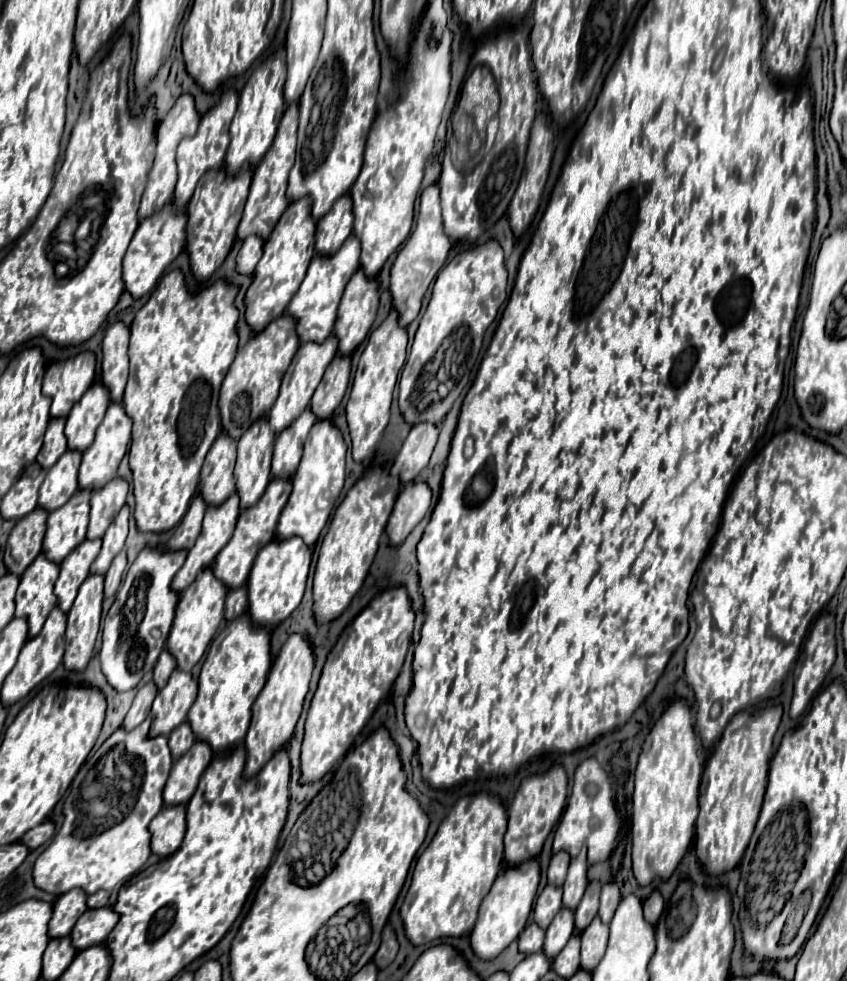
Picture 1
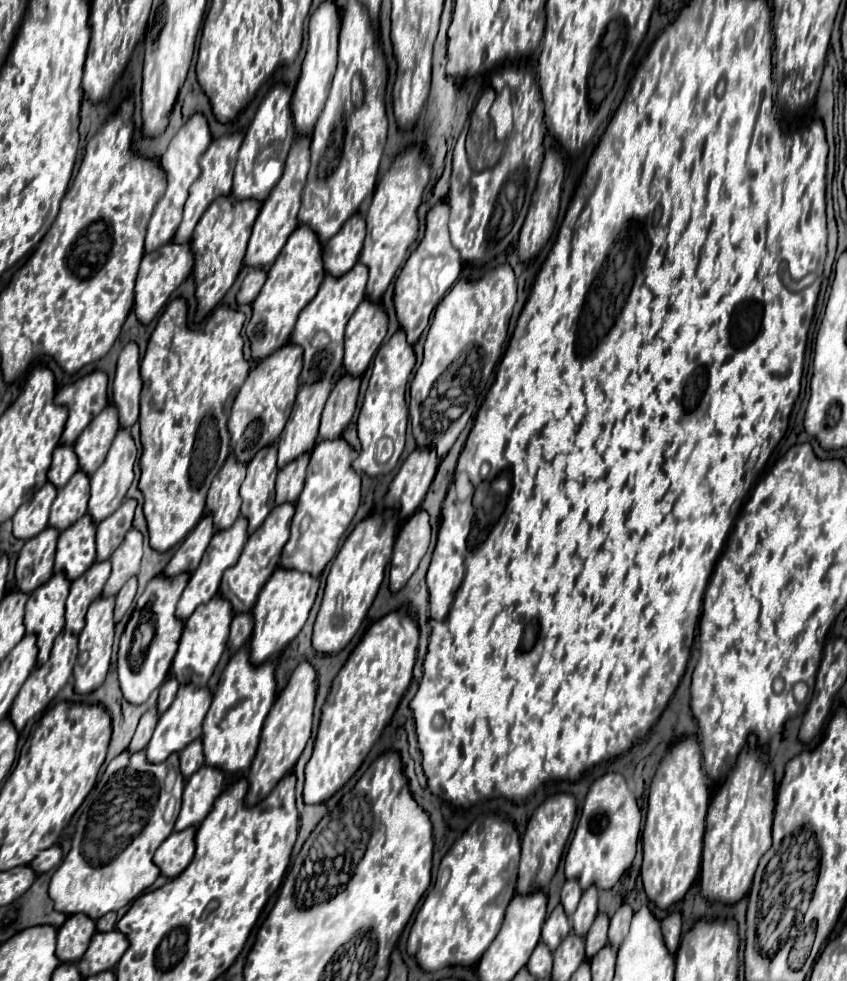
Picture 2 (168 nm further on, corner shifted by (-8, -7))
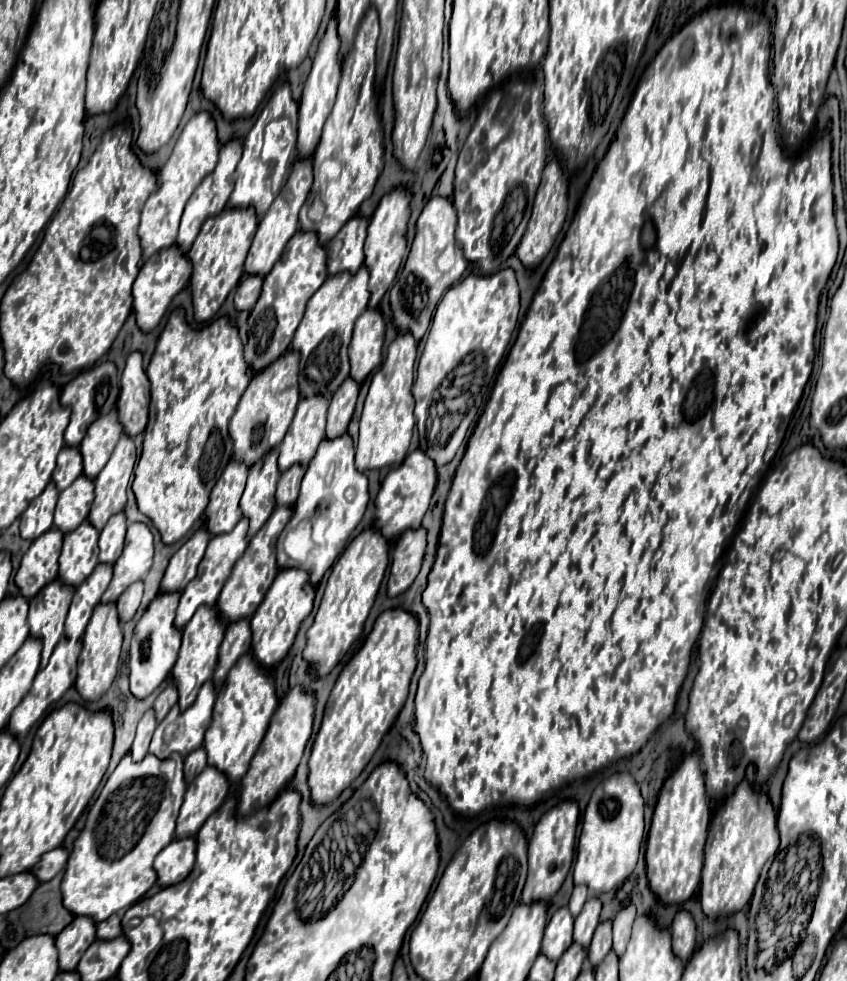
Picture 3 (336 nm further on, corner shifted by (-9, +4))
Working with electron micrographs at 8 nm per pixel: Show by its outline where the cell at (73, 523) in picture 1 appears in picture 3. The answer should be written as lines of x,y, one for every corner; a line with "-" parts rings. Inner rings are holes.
86,519
74,531
64,535
60,553
60,581
80,585
98,563
98,529

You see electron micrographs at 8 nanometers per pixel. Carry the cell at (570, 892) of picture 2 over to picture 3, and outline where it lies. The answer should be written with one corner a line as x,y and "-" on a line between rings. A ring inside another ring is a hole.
574,885
574,891
572,891
570,901
568,901
568,909
570,909
570,913
572,913
574,917
580,913
586,897
588,897
588,889
586,889
584,885

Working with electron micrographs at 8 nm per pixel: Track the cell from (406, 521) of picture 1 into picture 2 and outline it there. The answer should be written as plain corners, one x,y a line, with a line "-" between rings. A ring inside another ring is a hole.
419,510
399,530
391,558
391,574
389,574
391,592
399,592
409,582
409,578
417,570
421,558
429,548
429,540
431,540
429,514
425,510

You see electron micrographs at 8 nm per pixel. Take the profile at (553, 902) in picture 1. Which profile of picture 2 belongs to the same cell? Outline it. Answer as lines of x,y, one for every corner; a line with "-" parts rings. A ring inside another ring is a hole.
557,906
557,908
551,912
551,916
545,920
545,924
543,924
541,940
543,940
543,944
547,944
547,948
549,948
551,952
555,952
557,946
561,944
561,940
563,940
569,932
571,932
571,922
569,922
569,918
565,916
563,908

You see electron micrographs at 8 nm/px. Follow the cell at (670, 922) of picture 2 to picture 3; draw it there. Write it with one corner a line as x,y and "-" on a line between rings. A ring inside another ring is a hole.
678,911
670,925
670,933
672,933
672,951
682,961
688,961
688,957
696,949
696,925
692,915
688,911

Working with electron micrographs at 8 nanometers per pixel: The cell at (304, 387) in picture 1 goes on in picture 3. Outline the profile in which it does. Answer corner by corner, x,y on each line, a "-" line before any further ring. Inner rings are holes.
324,395
302,397
298,401
296,415
286,431
284,441
280,443
278,467
282,471
286,471
294,463
300,463
304,467
310,463
318,443
324,439
326,409
328,397

